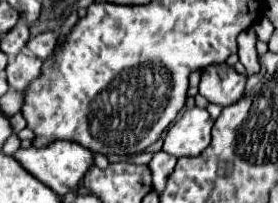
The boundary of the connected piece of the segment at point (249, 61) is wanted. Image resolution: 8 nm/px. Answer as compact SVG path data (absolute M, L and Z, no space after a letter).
M248 28L246 32L240 32L242 36L238 36L238 56L240 62L246 68L246 74L250 72L258 72L258 52L256 52L256 32L252 28Z

